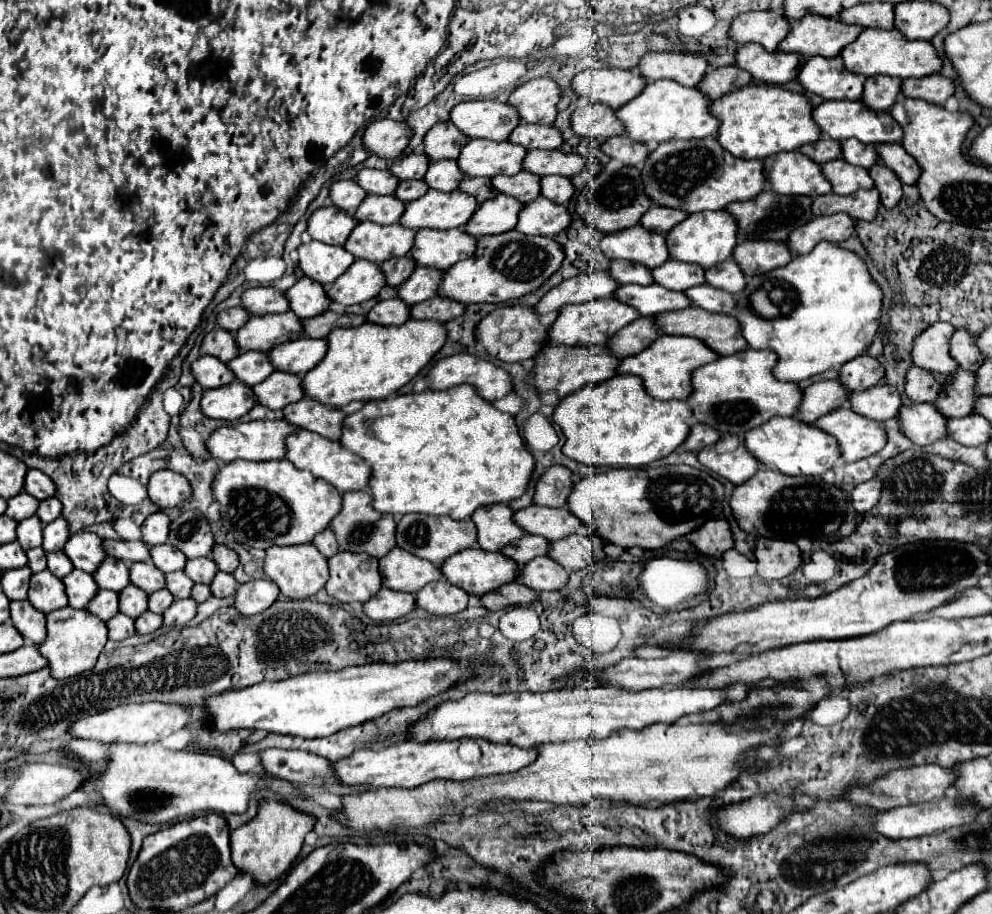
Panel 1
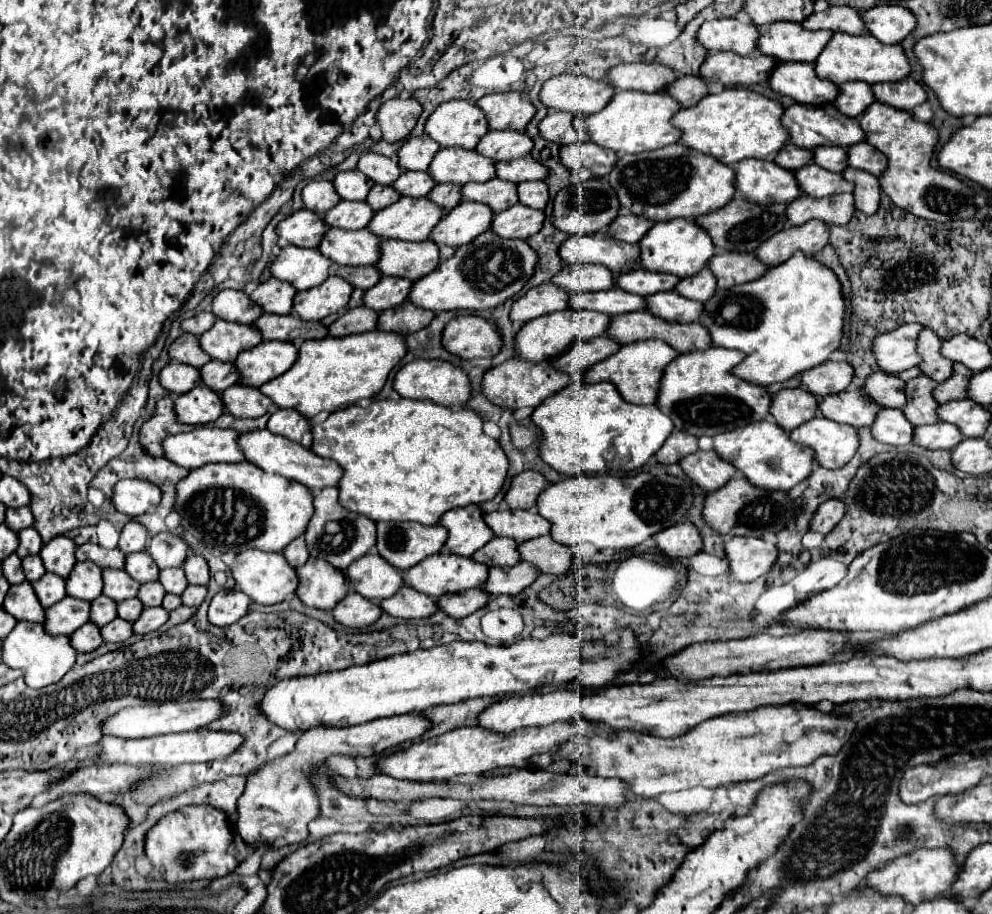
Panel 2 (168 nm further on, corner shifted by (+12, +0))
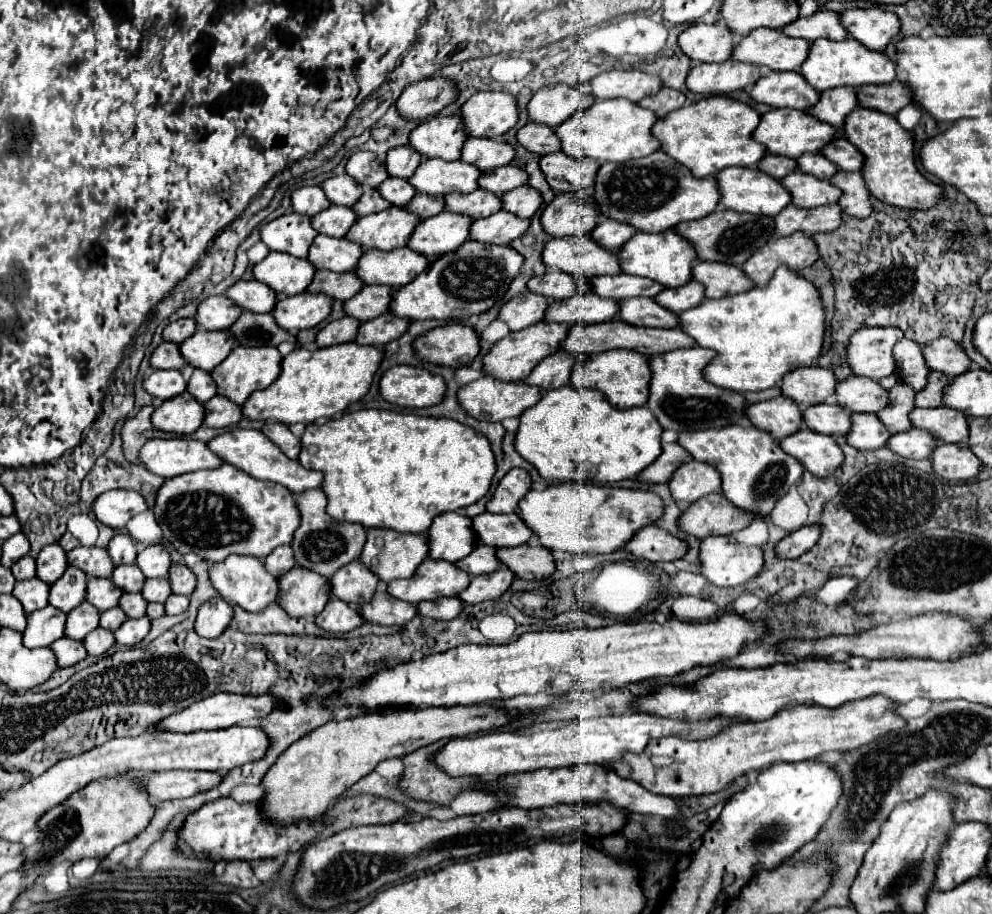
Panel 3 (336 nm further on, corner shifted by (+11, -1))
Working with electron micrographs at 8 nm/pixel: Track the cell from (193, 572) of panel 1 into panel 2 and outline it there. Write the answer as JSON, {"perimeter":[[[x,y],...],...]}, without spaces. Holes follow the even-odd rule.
{"perimeter":[[[178,567],[178,569],[162,569],[158,581],[164,585],[164,589],[168,593],[178,593],[180,595],[188,587],[186,573],[182,573],[182,567]]]}

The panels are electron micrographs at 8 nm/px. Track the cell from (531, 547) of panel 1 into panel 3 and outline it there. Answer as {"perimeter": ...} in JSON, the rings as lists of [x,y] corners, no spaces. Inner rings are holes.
{"perimeter":[[[485,544],[475,546],[469,556],[465,556],[463,560],[459,560],[455,564],[471,576],[491,574],[495,568],[499,568],[499,560],[495,558],[495,548],[485,546]]]}

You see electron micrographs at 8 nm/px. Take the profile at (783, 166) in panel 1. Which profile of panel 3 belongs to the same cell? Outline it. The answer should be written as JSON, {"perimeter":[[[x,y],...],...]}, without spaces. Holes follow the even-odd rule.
{"perimeter":[[[725,168],[721,170],[717,176],[717,186],[719,186],[719,194],[721,200],[719,204],[725,210],[735,210],[735,212],[747,212],[747,214],[755,214],[755,216],[777,216],[789,202],[789,192],[781,186],[779,180],[763,174],[757,168]]]}

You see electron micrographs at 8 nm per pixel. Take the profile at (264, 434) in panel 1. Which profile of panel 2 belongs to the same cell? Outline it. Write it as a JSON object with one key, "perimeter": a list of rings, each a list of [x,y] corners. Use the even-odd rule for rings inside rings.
{"perimeter":[[[194,427],[190,433],[168,435],[164,439],[166,459],[186,469],[198,469],[206,463],[240,463],[244,461],[238,449],[240,433],[236,429]]]}

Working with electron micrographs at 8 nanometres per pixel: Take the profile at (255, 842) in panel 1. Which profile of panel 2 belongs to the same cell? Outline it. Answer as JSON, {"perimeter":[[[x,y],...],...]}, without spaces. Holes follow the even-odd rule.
{"perimeter":[[[394,715],[394,717],[384,717],[384,719],[374,719],[362,725],[354,727],[342,727],[342,729],[332,729],[332,727],[316,727],[300,735],[296,749],[280,759],[274,759],[266,763],[260,771],[252,773],[246,781],[246,789],[242,797],[238,799],[238,821],[236,821],[236,833],[252,847],[260,847],[262,839],[262,829],[268,825],[280,825],[282,835],[276,839],[276,843],[270,843],[270,849],[280,849],[284,845],[294,845],[300,843],[308,837],[308,823],[318,817],[318,799],[306,781],[304,773],[314,765],[322,763],[328,755],[378,755],[388,747],[394,747],[398,743],[404,743],[408,739],[414,739],[422,735],[430,723],[424,717],[418,715]]]}

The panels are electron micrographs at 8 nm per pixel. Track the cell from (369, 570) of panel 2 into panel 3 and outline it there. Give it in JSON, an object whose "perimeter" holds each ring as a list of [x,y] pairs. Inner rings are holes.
{"perimeter":[[[359,560],[339,568],[331,578],[329,578],[329,586],[331,586],[331,594],[347,604],[365,604],[371,600],[371,596],[375,594],[375,586],[377,586],[377,578],[375,574],[371,574],[371,570],[367,570]]]}

